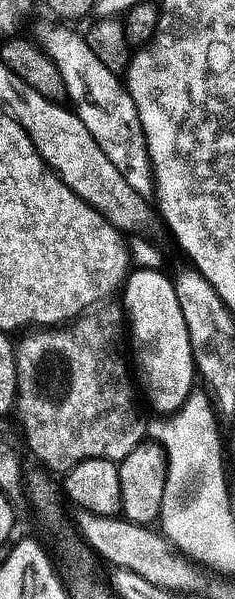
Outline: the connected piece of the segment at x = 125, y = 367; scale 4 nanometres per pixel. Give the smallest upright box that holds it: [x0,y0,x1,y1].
[16,307,144,474]

